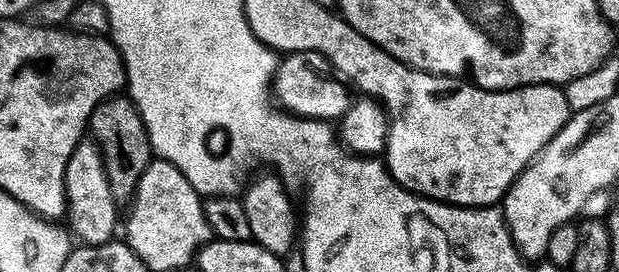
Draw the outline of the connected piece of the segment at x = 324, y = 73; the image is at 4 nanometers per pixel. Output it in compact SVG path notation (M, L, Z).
M317 51L287 52L276 64L270 94L276 106L289 115L325 121L339 121L346 109L350 109L354 98L349 84L336 74L330 61L326 61L326 57Z

